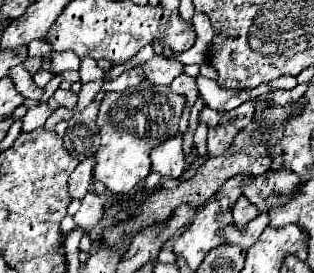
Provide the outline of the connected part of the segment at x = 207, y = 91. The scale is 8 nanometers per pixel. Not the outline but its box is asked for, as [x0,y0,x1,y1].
[196,75,270,111]

